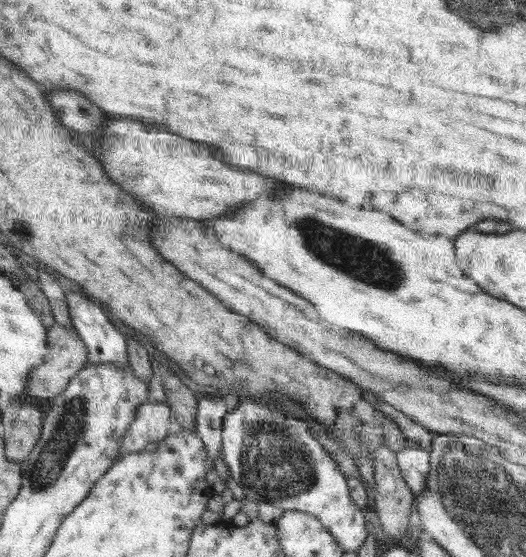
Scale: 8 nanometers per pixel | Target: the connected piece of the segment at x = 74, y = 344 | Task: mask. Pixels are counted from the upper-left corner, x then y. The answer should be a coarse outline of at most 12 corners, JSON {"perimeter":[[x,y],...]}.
{"perimeter":[[55,322],[50,354],[23,396],[52,399],[88,364],[81,337]]}

